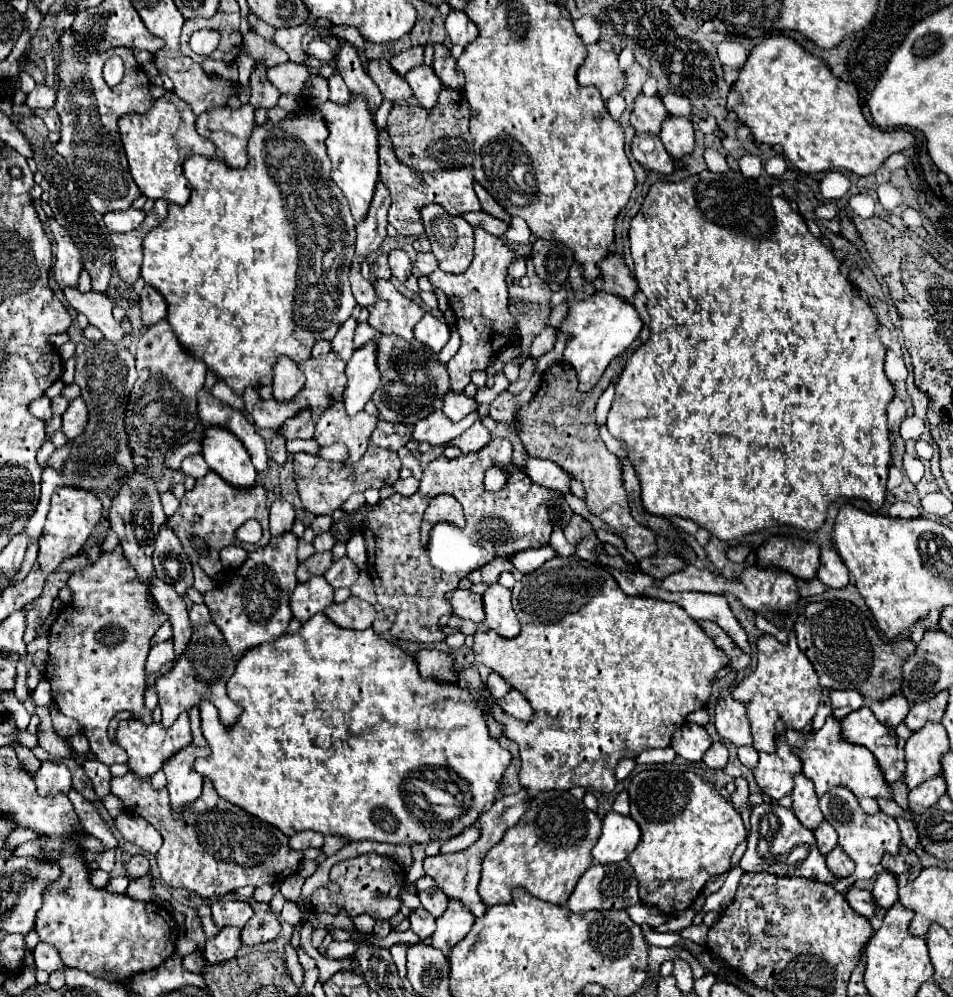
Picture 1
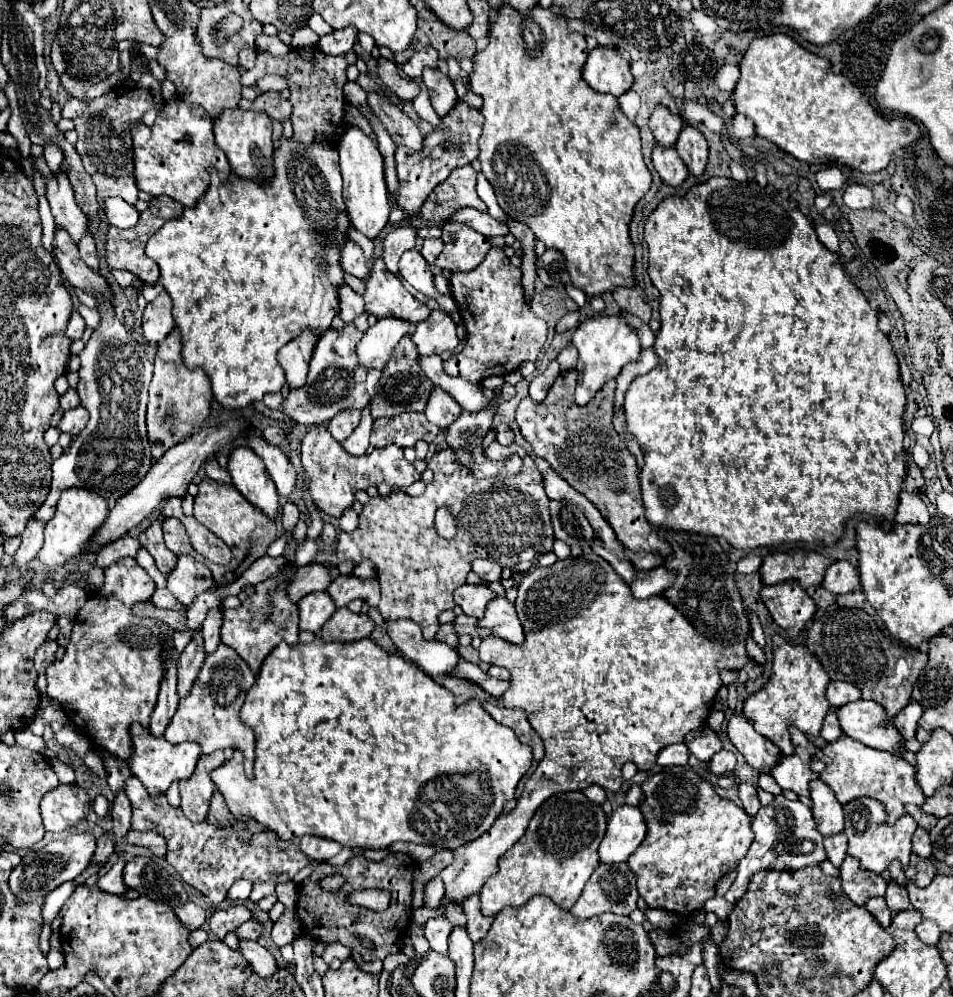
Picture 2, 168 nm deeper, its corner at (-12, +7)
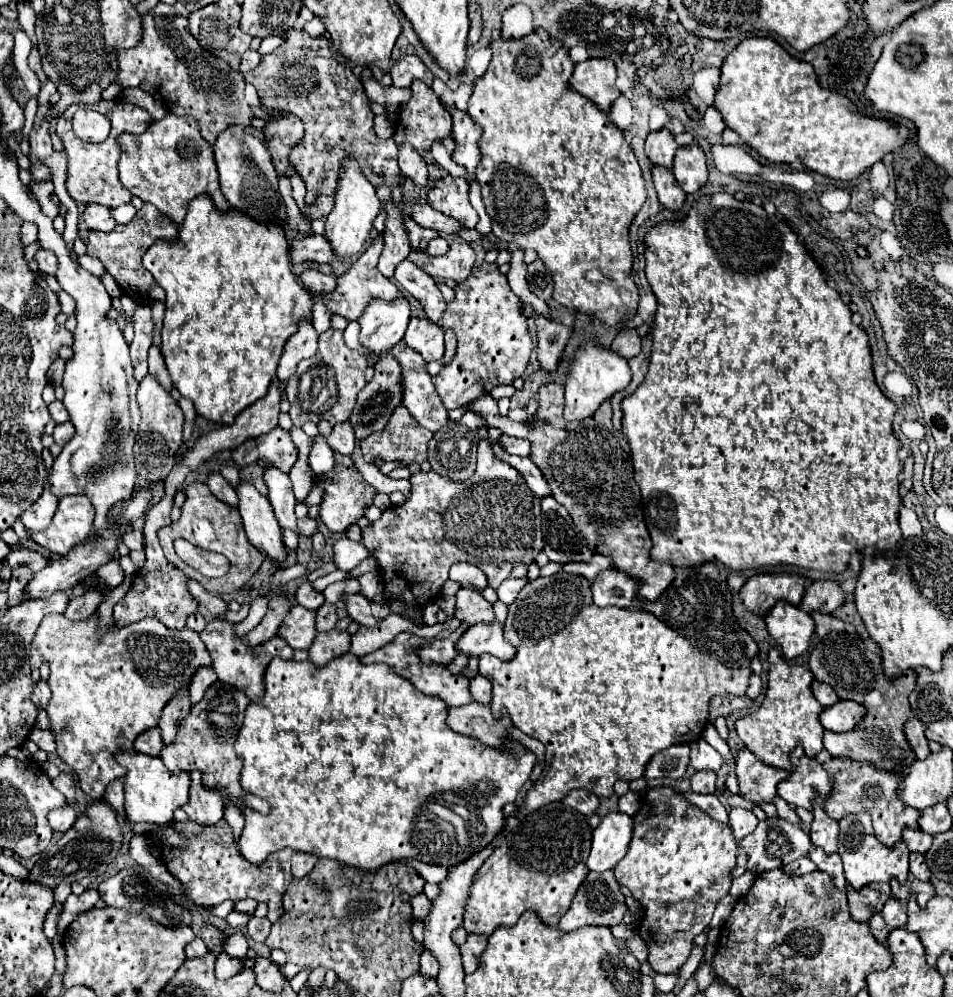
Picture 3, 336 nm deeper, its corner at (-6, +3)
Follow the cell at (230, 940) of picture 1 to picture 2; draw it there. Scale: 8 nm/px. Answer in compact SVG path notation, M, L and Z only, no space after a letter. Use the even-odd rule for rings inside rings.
M240 939L240 949L238 951L244 955L244 959L248 959L252 971L258 973L260 977L270 977L270 975L276 973L278 965L276 965L274 957L262 945L252 943L248 939Z

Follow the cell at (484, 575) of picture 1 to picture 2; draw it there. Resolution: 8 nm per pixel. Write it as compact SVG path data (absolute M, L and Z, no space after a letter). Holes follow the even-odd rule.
M476 559L472 563L472 569L484 579L484 581L500 581L502 575L502 565L490 559Z

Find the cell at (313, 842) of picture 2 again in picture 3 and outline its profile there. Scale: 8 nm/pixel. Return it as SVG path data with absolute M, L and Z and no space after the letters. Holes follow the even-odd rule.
M294 853L292 855L292 875L298 879L298 877L304 877L306 873L312 871L312 867L316 865L318 857L316 855L310 855L310 853Z

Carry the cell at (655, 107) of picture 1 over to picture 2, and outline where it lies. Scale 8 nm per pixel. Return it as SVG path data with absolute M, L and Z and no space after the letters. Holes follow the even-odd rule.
M658 105L650 115L650 131L660 145L666 145L666 147L674 145L682 127L684 127L684 121L680 119L680 115L670 113L670 109L664 105Z

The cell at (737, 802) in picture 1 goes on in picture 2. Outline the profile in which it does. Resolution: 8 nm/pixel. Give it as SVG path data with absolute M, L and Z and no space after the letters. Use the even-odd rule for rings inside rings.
M740 783L738 785L738 791L740 791L740 799L742 799L742 807L744 811L754 817L760 809L760 801L758 801L758 793L756 793L756 787L752 783Z

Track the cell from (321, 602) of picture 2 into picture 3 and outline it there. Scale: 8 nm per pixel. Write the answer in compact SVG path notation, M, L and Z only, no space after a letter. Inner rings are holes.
M294 605L284 617L278 629L278 637L286 639L286 643L292 649L308 649L316 637L314 615L316 615L314 611L308 611L302 605Z

